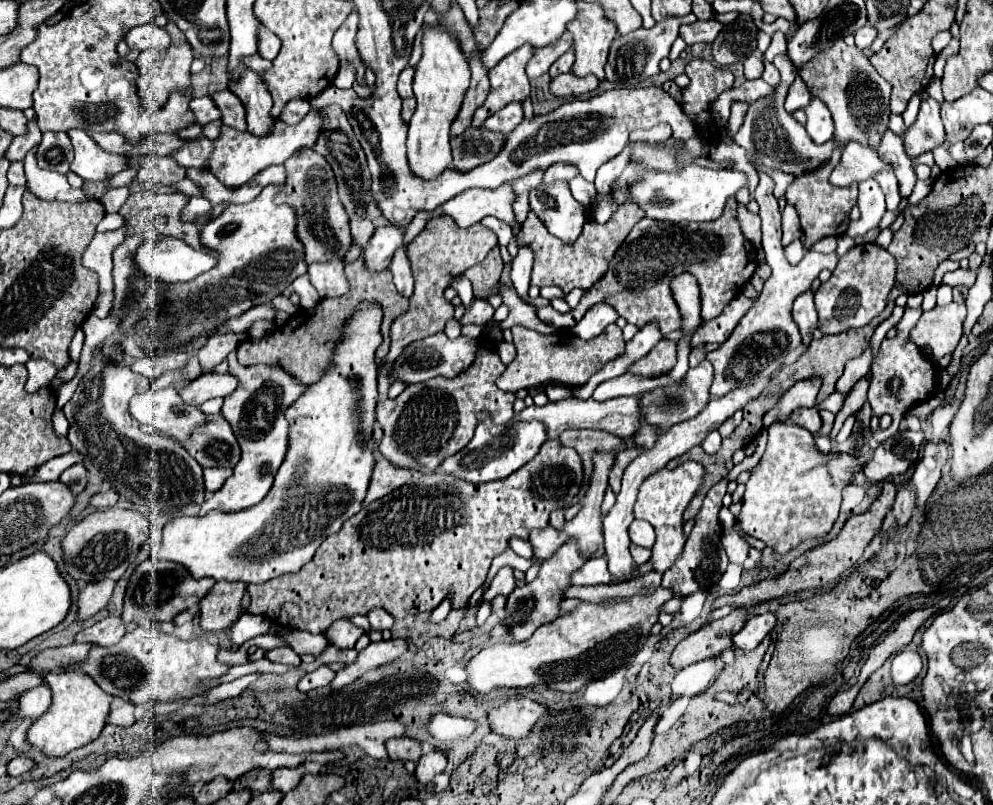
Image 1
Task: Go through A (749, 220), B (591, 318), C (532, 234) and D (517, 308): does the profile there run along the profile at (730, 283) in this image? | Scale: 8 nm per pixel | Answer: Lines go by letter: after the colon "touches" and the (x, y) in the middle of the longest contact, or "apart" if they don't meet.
A: touches (742, 230)
B: touches (591, 307)
C: touches (611, 258)
D: touches (546, 322)

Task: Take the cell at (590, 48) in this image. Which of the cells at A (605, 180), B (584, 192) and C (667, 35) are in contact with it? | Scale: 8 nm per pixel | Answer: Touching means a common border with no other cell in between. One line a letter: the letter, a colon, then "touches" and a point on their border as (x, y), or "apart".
A: apart
B: apart
C: touches (609, 49)

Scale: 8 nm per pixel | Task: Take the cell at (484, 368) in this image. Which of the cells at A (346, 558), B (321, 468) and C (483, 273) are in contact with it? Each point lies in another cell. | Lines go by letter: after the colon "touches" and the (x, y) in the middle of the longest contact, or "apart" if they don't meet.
A: touches (425, 473)
B: touches (375, 412)
C: apart

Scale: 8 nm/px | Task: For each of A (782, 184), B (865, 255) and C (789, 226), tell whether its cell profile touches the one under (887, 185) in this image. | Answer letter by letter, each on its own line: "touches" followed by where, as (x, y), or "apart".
A: apart
B: apart
C: apart

